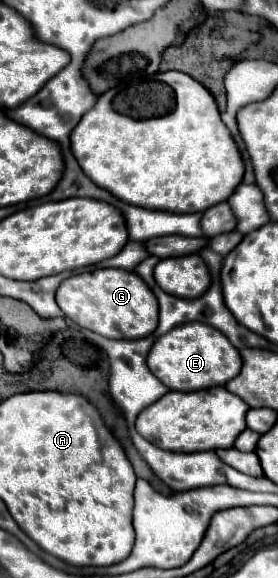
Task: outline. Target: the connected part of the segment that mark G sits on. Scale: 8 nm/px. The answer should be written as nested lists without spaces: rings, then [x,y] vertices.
[[[98,268],[66,278],[56,290],[56,302],[70,320],[104,338],[144,338],[158,326],[156,296],[138,274],[120,268]]]

